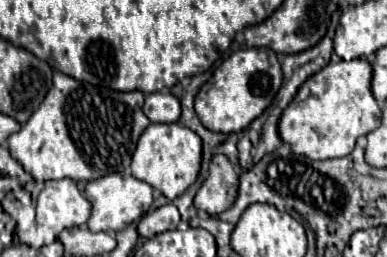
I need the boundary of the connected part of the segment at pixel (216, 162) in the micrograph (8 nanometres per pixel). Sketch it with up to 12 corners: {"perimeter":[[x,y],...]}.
{"perimeter":[[224,154],[210,160],[210,176],[194,206],[218,216],[238,194],[238,174]]}

